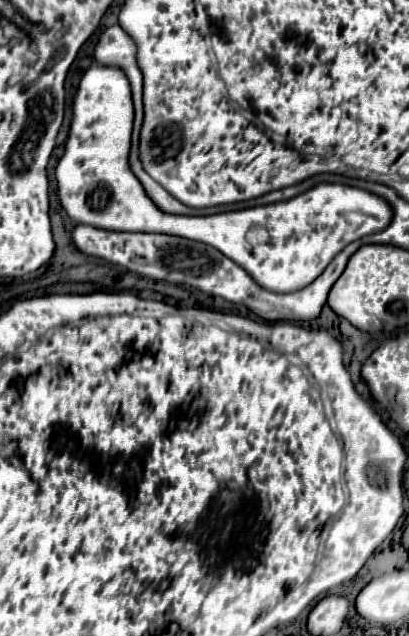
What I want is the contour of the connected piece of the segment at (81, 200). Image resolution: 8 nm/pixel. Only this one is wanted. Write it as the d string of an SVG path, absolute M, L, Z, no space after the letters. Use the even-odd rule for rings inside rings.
M93 62L85 70L73 98L73 118L65 154L55 168L59 202L71 220L117 232L161 232L197 240L237 262L259 286L271 292L295 292L313 282L347 244L385 230L393 218L389 202L381 196L329 182L317 184L291 200L221 212L217 216L165 214L149 202L141 182L137 182L129 170L131 128L133 102L125 72L117 66ZM253 226L267 230L269 238L265 244L251 246L247 242L247 232Z

